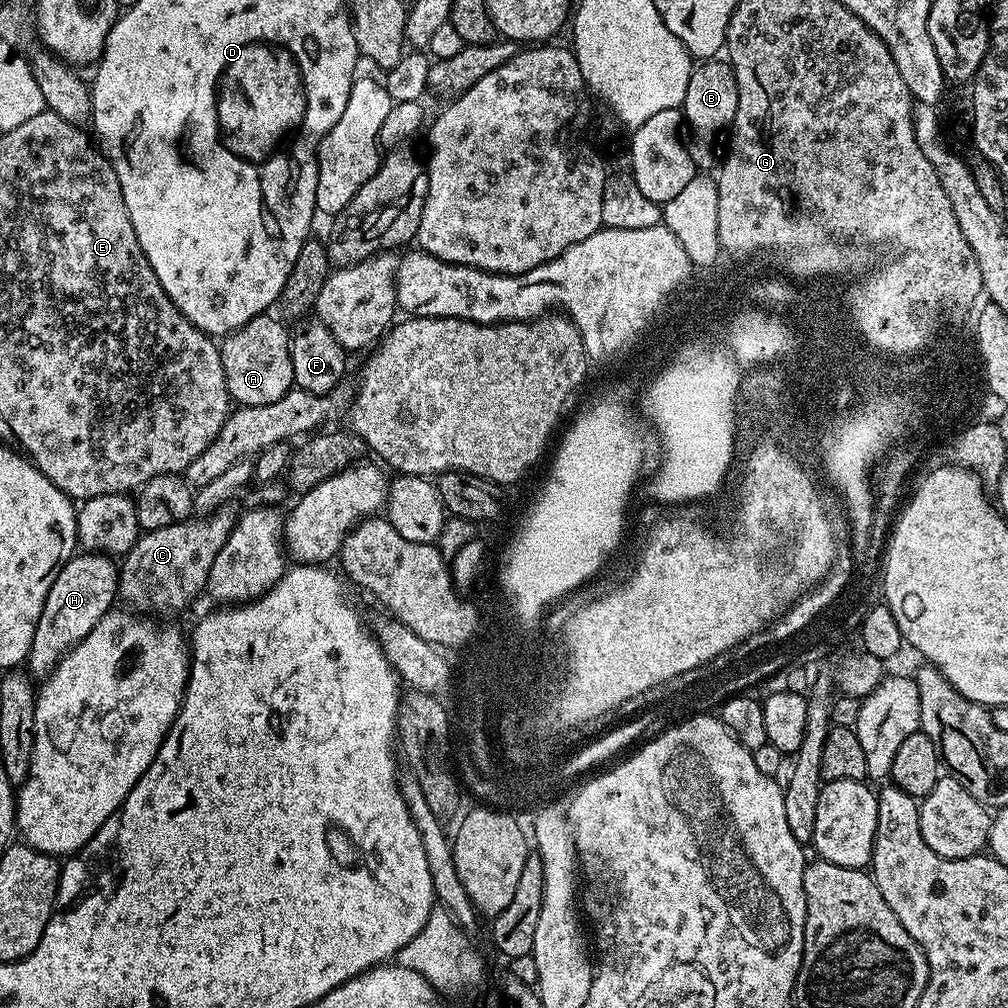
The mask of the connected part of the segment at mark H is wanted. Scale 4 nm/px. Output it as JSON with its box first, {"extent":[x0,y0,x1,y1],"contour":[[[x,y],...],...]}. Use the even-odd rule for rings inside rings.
{"extent":[26,551,118,678],"contour":[[[81,551],[64,563],[58,578],[54,578],[54,586],[50,586],[50,594],[46,594],[42,618],[38,618],[38,626],[34,626],[34,642],[26,661],[27,671],[33,677],[47,678],[60,659],[71,648],[78,646],[78,642],[82,642],[82,638],[86,638],[86,634],[98,626],[106,613],[113,611],[115,604],[112,603],[118,600],[118,582],[117,561],[102,552]]]}

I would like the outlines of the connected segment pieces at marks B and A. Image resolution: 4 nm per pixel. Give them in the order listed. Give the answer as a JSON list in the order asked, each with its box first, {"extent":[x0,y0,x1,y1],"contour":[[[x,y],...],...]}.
[{"extent":[682,58,738,170],"contour":[[[720,58],[697,63],[690,74],[690,86],[686,86],[686,98],[682,105],[684,124],[687,131],[688,128],[692,131],[692,144],[690,140],[687,150],[697,169],[708,170],[712,163],[717,163],[716,152],[712,147],[715,146],[720,131],[723,128],[725,131],[731,125],[737,110],[738,82],[731,63]]]},{"extent":[219,316,294,408],"contour":[[[255,316],[236,332],[223,337],[219,345],[228,395],[237,405],[246,408],[266,406],[270,402],[278,402],[278,398],[285,396],[294,386],[294,366],[290,362],[290,332],[284,329],[283,319],[273,316]]]}]

